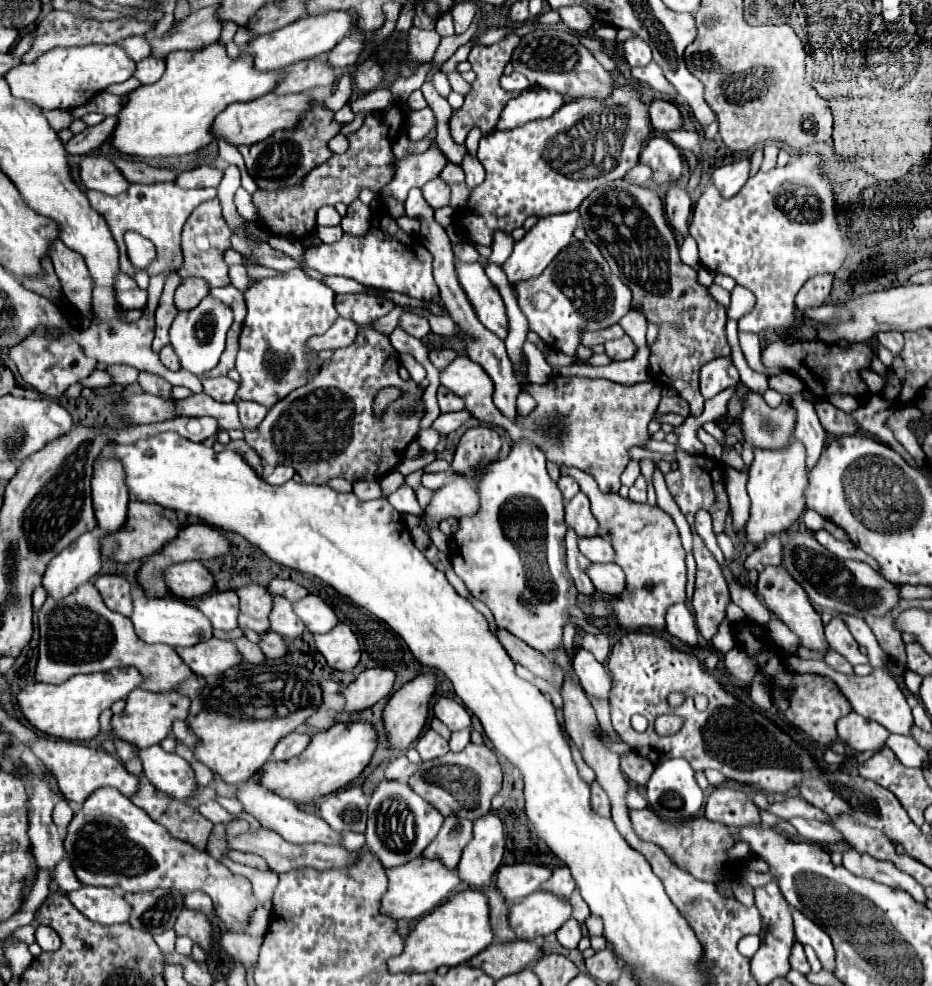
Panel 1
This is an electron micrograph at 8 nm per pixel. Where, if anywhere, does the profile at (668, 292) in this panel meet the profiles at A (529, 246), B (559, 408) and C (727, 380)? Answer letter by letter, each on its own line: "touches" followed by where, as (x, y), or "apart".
A: touches (580, 216)
B: touches (657, 381)
C: touches (699, 371)

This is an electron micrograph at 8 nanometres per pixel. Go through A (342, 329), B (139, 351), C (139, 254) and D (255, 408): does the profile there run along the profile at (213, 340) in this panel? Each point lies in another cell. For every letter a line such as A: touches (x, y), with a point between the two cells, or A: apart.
A: apart
B: touches (189, 371)
C: apart
D: apart

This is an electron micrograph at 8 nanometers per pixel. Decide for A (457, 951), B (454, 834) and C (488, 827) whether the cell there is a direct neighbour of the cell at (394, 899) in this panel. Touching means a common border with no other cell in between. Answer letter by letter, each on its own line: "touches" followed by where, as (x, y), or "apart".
A: touches (435, 907)
B: touches (439, 860)
C: touches (458, 874)

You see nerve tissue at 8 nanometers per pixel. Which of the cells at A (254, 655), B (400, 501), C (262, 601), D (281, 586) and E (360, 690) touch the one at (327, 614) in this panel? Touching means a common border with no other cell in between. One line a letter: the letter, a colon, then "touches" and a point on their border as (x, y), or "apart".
A: apart
B: apart
C: apart
D: touches (301, 597)
E: apart

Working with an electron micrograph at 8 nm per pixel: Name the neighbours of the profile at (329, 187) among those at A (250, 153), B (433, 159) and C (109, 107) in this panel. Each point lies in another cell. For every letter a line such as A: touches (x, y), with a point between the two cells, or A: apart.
A: touches (301, 181)
B: touches (393, 175)
C: apart

